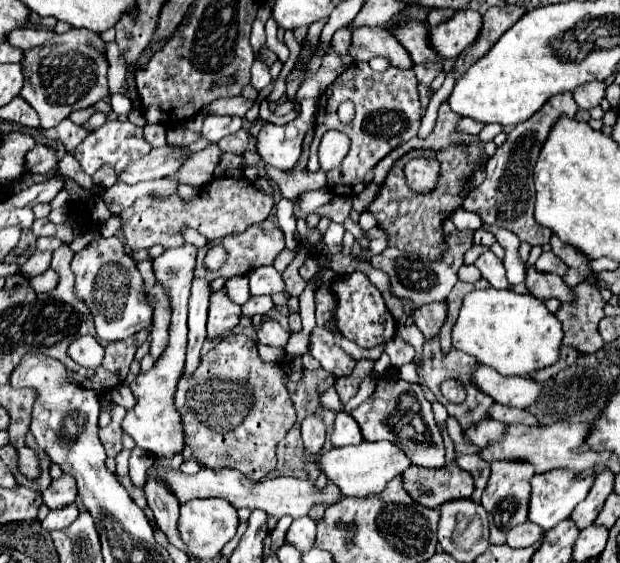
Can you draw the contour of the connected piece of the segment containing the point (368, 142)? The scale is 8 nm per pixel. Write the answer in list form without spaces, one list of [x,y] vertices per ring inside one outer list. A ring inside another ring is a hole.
[[[352,62],[320,96],[320,108],[316,114],[316,130],[314,140],[310,146],[310,155],[307,163],[309,172],[319,170],[318,148],[322,136],[326,130],[340,130],[350,140],[350,152],[342,160],[338,168],[332,168],[328,176],[328,188],[336,196],[354,198],[358,196],[374,178],[376,164],[388,156],[394,148],[408,142],[418,134],[422,110],[418,106],[418,82],[412,70],[400,70],[400,68],[388,68],[384,72],[374,72],[366,62]],[[344,100],[352,100],[356,104],[356,118],[352,124],[344,126],[338,122],[336,110]]]

